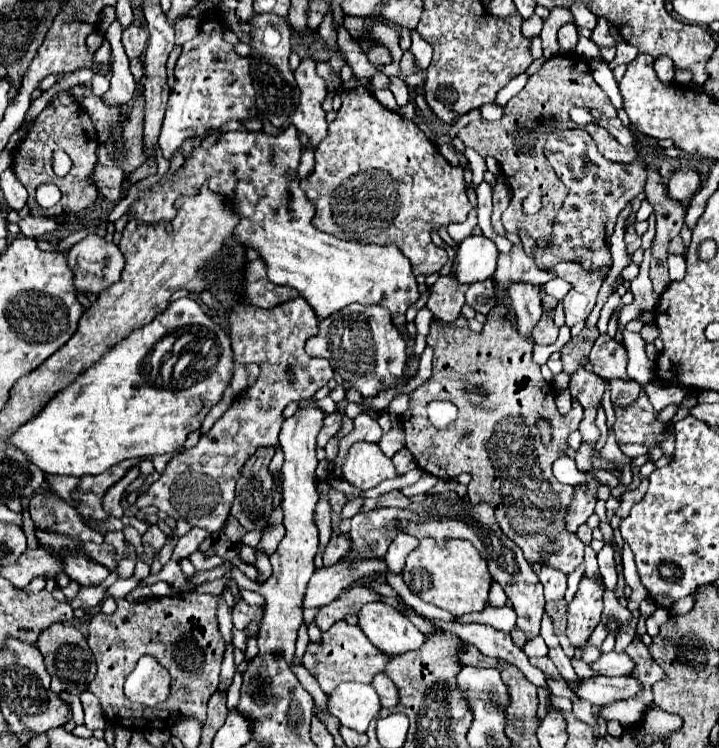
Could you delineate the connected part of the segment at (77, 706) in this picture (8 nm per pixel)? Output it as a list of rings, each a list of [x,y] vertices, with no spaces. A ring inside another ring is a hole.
[[[64,691],[64,696],[60,696],[63,700],[66,700],[72,708],[72,717],[76,725],[84,723],[84,711],[81,701],[77,695],[69,694]]]

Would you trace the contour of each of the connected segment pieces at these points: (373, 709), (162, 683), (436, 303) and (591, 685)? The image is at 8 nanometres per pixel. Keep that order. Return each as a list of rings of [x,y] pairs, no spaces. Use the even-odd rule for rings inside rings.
[[[343,682],[333,694],[329,694],[329,710],[339,718],[341,726],[367,732],[369,722],[381,710],[381,702],[371,684]]]
[[[143,656],[125,680],[125,696],[143,706],[165,704],[169,694],[171,676],[153,656]]]
[[[453,272],[441,276],[431,288],[429,288],[429,300],[427,306],[439,320],[455,322],[461,316],[461,308],[465,304],[465,292],[469,284],[457,282]]]
[[[597,676],[585,680],[581,686],[573,686],[573,692],[595,706],[605,706],[609,702],[621,702],[625,698],[633,698],[633,694],[641,692],[641,682],[637,682],[631,676],[623,678]]]

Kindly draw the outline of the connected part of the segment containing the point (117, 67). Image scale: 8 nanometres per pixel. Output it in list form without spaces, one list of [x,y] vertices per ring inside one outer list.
[[[115,18],[105,34],[111,44],[111,88],[103,94],[107,104],[127,104],[129,100],[133,100],[137,90],[137,84],[129,70],[129,58],[121,44],[121,32],[123,28]]]

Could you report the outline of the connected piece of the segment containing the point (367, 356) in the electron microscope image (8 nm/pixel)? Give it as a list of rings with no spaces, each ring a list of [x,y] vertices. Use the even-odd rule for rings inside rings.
[[[351,304],[337,314],[331,314],[329,318],[319,322],[319,332],[307,340],[305,352],[313,358],[325,358],[331,362],[331,366],[341,374],[343,380],[347,380],[355,390],[363,394],[363,398],[373,398],[381,390],[389,388],[393,382],[397,382],[403,376],[403,368],[407,362],[405,354],[405,340],[401,338],[399,330],[391,322],[391,314],[381,308],[381,306],[361,306],[361,304]]]

